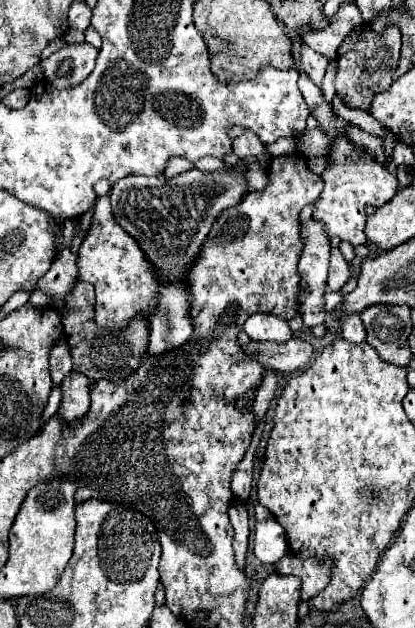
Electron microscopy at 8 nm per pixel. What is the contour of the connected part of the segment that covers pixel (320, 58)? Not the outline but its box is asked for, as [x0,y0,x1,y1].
[301,43,327,87]

